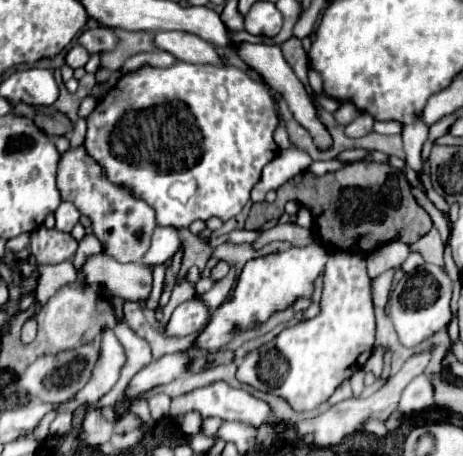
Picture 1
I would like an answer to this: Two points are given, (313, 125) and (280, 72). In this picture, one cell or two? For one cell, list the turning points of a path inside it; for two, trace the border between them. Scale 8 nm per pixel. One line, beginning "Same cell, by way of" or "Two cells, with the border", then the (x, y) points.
Same cell, by way of (311, 124)

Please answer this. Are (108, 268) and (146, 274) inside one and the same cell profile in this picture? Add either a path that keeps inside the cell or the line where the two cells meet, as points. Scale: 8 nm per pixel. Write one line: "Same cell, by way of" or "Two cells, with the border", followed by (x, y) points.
Same cell, by way of (127, 273)

